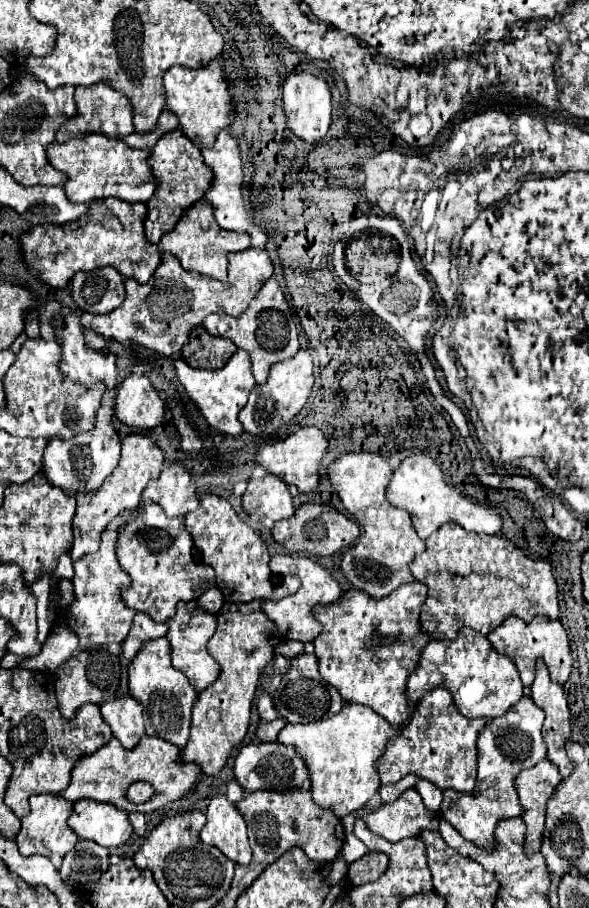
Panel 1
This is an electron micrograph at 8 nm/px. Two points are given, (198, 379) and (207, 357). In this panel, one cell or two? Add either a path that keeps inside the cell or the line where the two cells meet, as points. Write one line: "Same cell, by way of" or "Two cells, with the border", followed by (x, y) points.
Two cells, with the border (182, 355), (195, 368), (216, 370), (223, 368), (238, 349)

